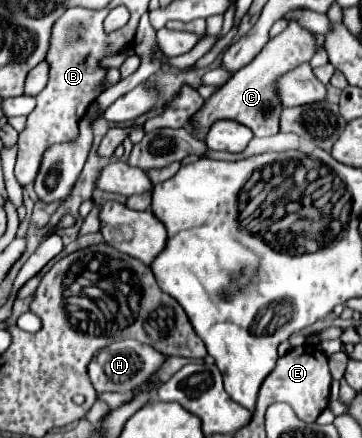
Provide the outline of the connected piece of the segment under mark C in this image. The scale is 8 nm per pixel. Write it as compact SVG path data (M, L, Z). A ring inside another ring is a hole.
M288 23L288 29L282 31L278 37L270 39L260 55L256 55L256 59L252 63L248 63L248 67L240 69L238 73L234 73L234 77L222 85L206 103L204 107L194 115L192 119L192 135L200 141L206 139L208 129L212 127L214 121L220 119L232 119L232 121L240 121L242 125L250 127L252 133L256 137L270 137L278 133L278 123L280 123L280 99L276 95L274 83L280 75L288 73L290 69L298 67L304 61L310 61L312 55L316 51L316 41L314 35L306 29L302 29L298 23Z

